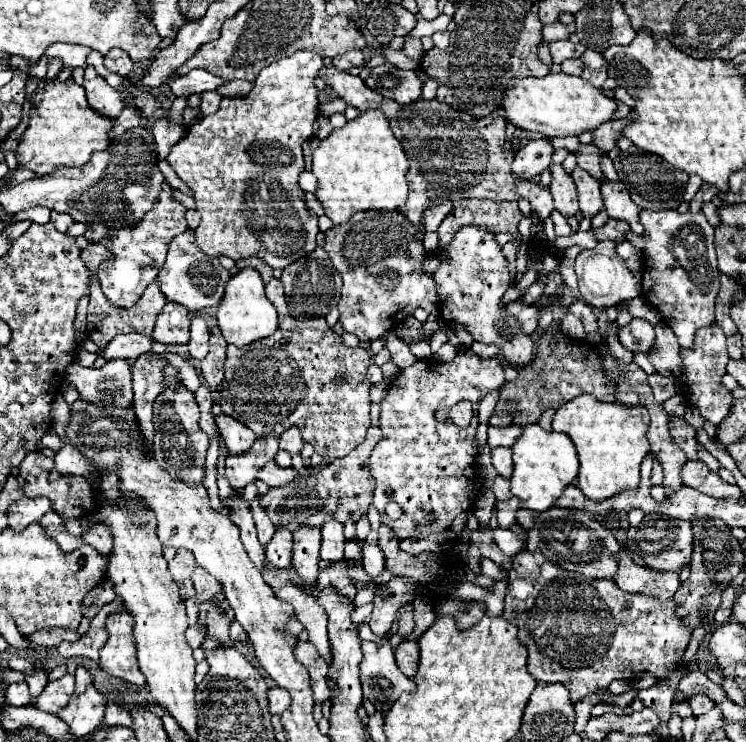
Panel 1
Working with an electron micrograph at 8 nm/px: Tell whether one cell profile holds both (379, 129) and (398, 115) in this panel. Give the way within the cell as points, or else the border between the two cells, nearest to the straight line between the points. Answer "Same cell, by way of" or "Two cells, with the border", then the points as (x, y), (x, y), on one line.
Two cells, with the border (361, 111), (371, 109), (382, 110), (389, 120), (394, 136), (400, 141), (408, 157), (410, 165), (410, 169), (406, 174), (408, 197), (403, 205)

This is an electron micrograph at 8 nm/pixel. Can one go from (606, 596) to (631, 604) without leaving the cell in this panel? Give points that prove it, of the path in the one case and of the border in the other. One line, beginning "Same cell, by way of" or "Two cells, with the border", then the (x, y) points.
Same cell, by way of (619, 605)

